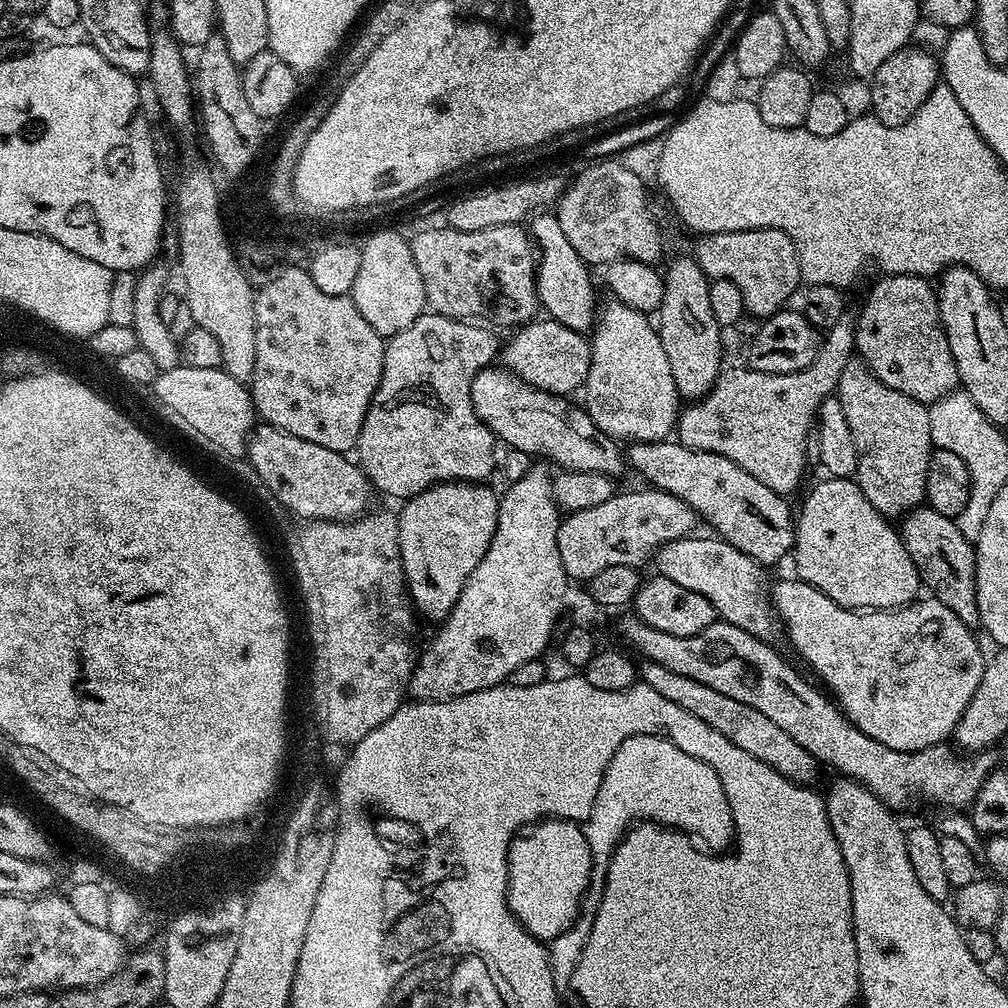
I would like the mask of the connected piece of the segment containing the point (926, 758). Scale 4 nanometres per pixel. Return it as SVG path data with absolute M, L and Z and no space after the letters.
M635 614L624 616L620 620L620 632L629 644L629 649L637 648L644 660L658 662L658 666L666 666L666 670L674 670L674 674L682 674L685 678L694 678L694 682L702 682L702 686L710 686L737 702L746 702L746 706L754 706L754 710L766 714L770 722L782 726L798 746L806 749L821 765L829 764L837 768L841 777L858 780L866 785L872 793L881 800L887 808L901 810L908 808L912 800L928 799L932 804L942 805L948 810L964 810L972 803L978 794L988 773L993 771L992 752L985 750L971 758L963 755L955 756L948 749L947 743L936 744L932 748L923 748L917 752L899 752L890 750L890 746L882 746L874 738L862 734L858 726L854 726L840 711L835 700L829 698L815 683L803 680L782 657L775 651L773 645L754 638L754 634L746 634L746 630L738 630L738 626L717 622L712 624L702 634L693 636L675 636L662 630L654 630L654 626L646 626Z

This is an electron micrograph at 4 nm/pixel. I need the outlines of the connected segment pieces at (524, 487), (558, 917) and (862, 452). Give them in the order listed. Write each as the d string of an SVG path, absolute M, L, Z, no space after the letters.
M533 463L526 478L508 484L503 496L499 497L498 526L494 538L474 574L466 578L458 602L448 612L448 617L439 625L436 637L428 644L428 649L419 653L412 677L408 679L407 691L413 701L452 700L478 690L492 688L505 683L510 670L515 670L522 662L530 662L541 655L543 648L549 647L551 630L556 619L562 615L564 591L570 585L570 578L564 572L562 558L558 558L558 530L562 519L552 499L552 477L549 465Z
M545 818L517 832L508 848L508 908L514 918L541 942L550 942L577 923L580 903L589 895L592 883L592 855L584 829L575 820Z
M859 358L846 362L842 369L842 378L838 378L834 396L842 402L846 422L850 422L850 434L854 434L858 450L858 466L854 479L859 484L862 494L866 494L870 506L874 506L874 510L889 518L903 518L913 508L921 507L926 500L926 470L930 466L930 458L934 451L930 438L928 408L914 398L886 386L886 382L878 379Z

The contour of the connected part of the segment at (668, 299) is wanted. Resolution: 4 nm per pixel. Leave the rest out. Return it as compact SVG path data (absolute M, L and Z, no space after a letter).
M691 255L680 256L672 260L662 272L664 278L664 293L662 302L658 309L660 324L658 320L658 331L662 350L666 350L666 359L670 361L670 375L674 378L674 386L678 390L681 401L695 402L704 399L711 392L714 382L719 378L722 365L720 359L724 356L724 344L720 341L722 329L718 318L714 318L712 307L710 307L709 278L698 266L698 262Z

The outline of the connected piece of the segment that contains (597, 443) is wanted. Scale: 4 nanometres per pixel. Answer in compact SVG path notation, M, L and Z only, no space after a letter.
M503 366L483 368L472 383L474 410L501 445L528 452L534 458L547 458L553 465L560 464L556 466L569 472L590 470L619 478L624 468L626 472L626 456L621 445L598 430L590 414L579 403L571 404L570 401L530 387Z

